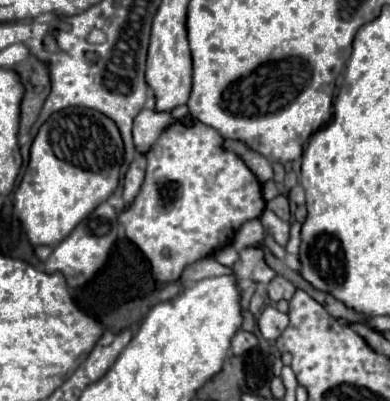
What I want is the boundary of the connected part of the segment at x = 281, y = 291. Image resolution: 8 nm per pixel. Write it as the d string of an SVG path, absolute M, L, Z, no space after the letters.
M275 275L275 279L267 285L267 295L273 303L277 303L279 299L291 299L295 295L295 287L289 281L281 281L281 275Z

